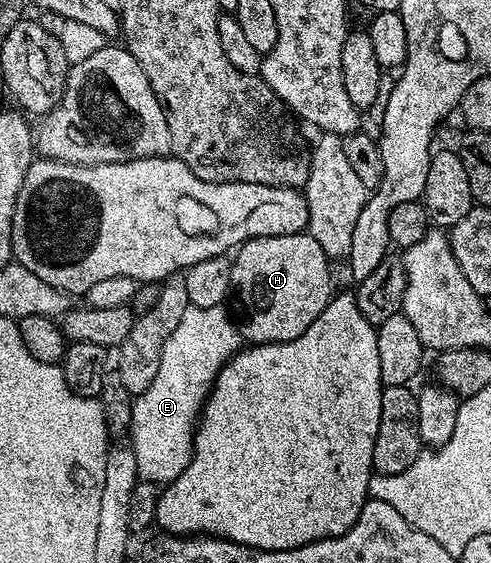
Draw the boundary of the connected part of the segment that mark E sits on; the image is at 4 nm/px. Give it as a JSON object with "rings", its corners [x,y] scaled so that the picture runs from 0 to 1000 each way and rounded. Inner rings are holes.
{"rings":[[[381,544],[360,584],[344,591],[336,620],[328,620],[328,648],[303,691],[273,703],[267,718],[263,792],[277,808],[289,856],[332,861],[369,847],[397,799],[397,762],[413,718],[450,655],[489,616],[487,583],[460,544]]]}

